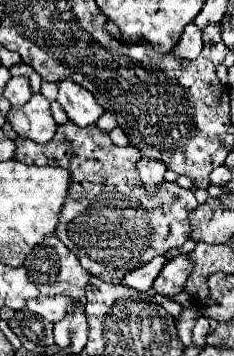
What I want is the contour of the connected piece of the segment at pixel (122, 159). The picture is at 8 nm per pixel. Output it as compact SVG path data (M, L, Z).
M66 121L64 125L58 125L54 139L44 145L30 143L28 139L16 139L16 159L36 165L58 165L72 173L72 185L62 209L62 219L56 227L56 237L78 255L88 273L106 283L120 283L126 273L146 265L156 255L166 255L168 251L182 247L190 239L188 213L198 205L194 193L175 182L164 180L158 191L150 195L146 187L142 187L142 179L134 167L134 147L114 145L108 133L100 131L96 125L78 127Z

